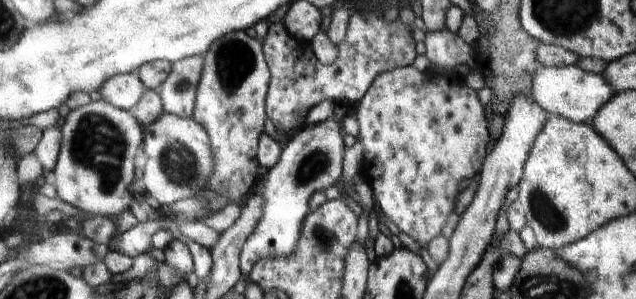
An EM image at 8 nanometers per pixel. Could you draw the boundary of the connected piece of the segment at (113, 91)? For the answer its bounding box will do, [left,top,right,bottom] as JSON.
[101,74,145,110]

